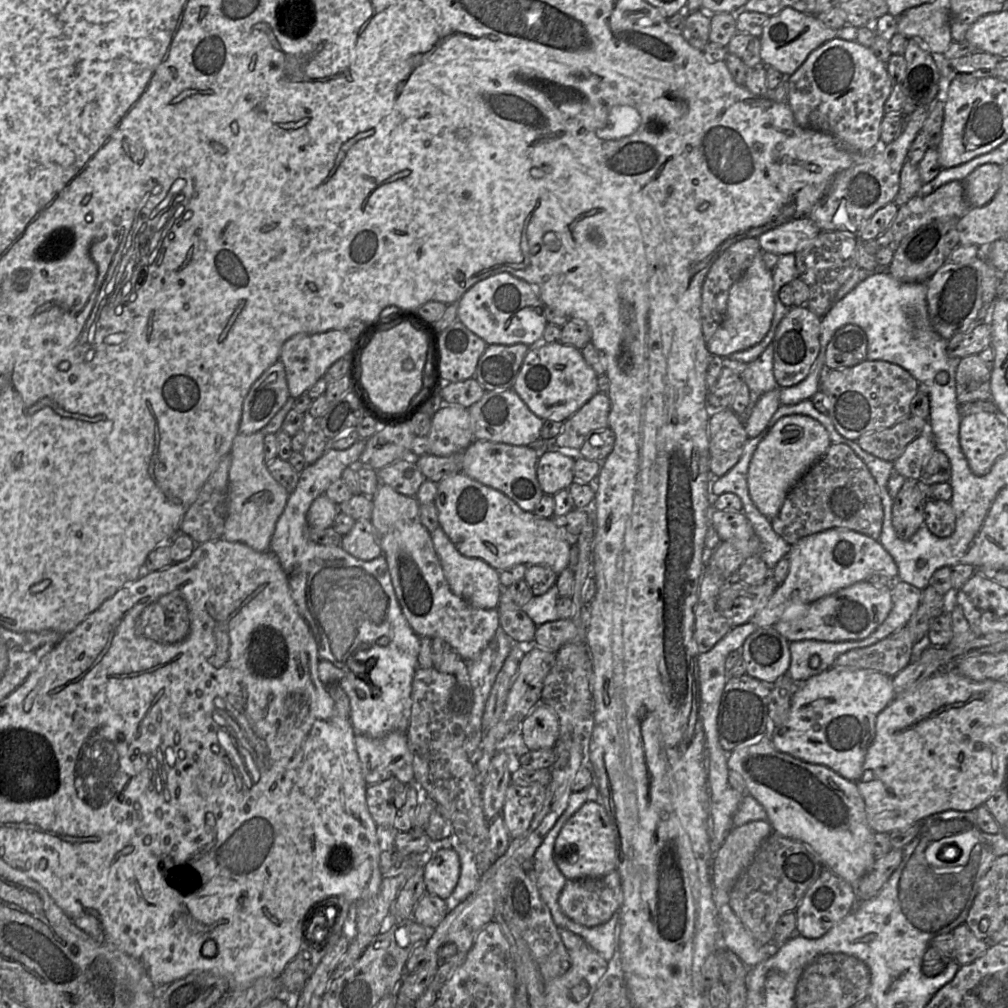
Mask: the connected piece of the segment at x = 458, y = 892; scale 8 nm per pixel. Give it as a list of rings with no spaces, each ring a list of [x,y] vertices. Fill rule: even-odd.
[[[454,844],[453,848],[456,849],[459,855],[460,875],[451,896],[446,900],[459,903],[477,888],[481,872],[478,869],[475,854],[472,851],[461,844]]]

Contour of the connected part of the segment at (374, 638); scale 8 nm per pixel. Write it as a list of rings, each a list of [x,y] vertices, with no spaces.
[[[360,438],[356,443],[354,443],[351,447],[345,450],[328,448],[326,452],[322,455],[322,457],[320,457],[315,463],[307,465],[303,469],[303,471],[299,475],[297,487],[289,495],[284,511],[276,523],[274,533],[270,541],[269,550],[275,553],[275,555],[278,557],[280,565],[287,576],[290,593],[297,606],[299,614],[306,621],[317,641],[319,660],[329,661],[342,671],[342,678],[339,683],[350,702],[350,722],[353,731],[355,732],[355,734],[362,734],[372,738],[380,738],[393,732],[406,733],[407,731],[411,716],[412,681],[416,670],[419,668],[418,655],[420,650],[420,638],[410,627],[401,610],[400,604],[395,594],[394,587],[392,585],[391,576],[385,556],[383,556],[382,554],[373,560],[365,561],[350,555],[348,552],[342,549],[341,546],[316,544],[309,538],[310,526],[307,522],[307,512],[313,501],[318,496],[324,494],[327,488],[333,482],[340,479],[342,477],[343,471],[346,468],[351,466],[357,466],[359,464],[359,460],[365,449],[366,442],[367,439]]]

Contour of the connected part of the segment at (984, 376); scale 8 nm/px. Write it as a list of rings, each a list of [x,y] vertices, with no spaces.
[[[976,354],[960,360],[955,375],[956,397],[960,405],[991,399],[991,369]]]

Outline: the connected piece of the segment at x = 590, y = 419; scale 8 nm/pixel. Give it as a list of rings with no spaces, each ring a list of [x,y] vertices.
[[[597,392],[576,413],[563,422],[563,428],[554,439],[557,447],[580,449],[595,430],[609,427],[611,400],[608,393]]]

